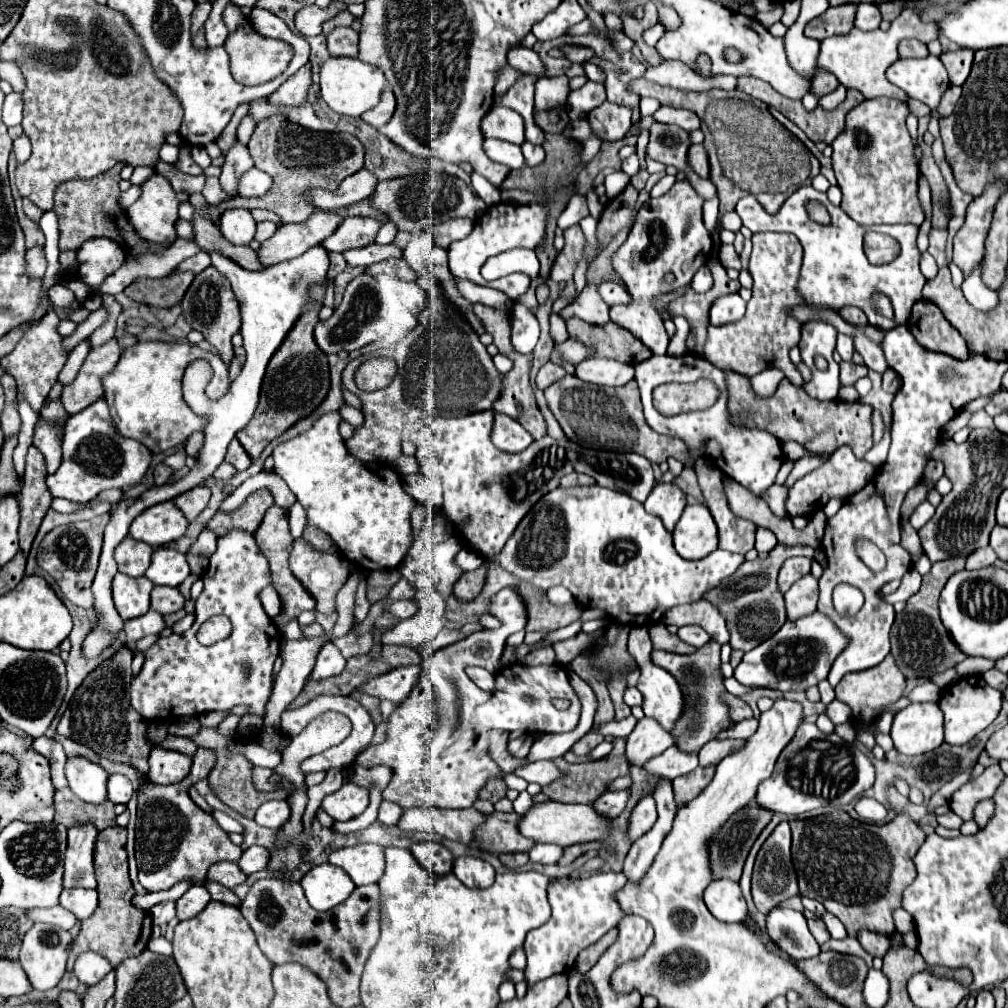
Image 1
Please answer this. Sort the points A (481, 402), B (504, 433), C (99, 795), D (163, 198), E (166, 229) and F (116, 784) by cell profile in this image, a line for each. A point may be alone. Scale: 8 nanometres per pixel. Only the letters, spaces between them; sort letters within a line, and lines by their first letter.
A
B
C
D E
F

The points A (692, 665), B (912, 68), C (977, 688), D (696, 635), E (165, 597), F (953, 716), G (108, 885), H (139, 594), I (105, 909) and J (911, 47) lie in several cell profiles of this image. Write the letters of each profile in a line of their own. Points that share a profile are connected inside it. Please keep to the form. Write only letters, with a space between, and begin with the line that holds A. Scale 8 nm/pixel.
A
B
C F
D
E
G I
H
J

